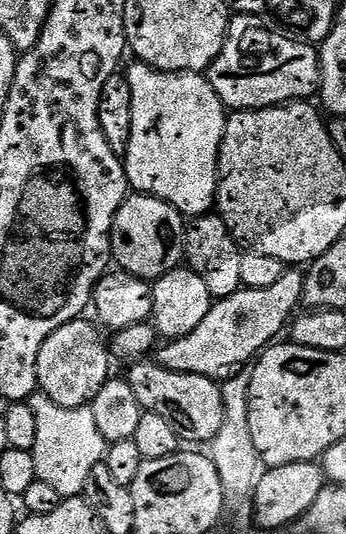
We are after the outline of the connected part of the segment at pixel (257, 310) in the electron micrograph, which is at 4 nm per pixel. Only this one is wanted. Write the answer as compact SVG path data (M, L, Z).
M286 270L283 278L279 278L275 286L267 286L267 290L246 288L216 301L207 318L203 318L203 322L199 322L191 334L162 343L156 349L155 362L163 366L163 370L199 374L218 382L226 381L270 347L284 328L286 331L298 311L296 308L301 304L304 277L304 271Z

